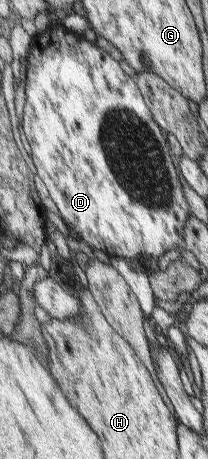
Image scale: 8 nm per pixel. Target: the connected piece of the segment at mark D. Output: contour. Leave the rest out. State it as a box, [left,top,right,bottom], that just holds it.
[21,26,192,263]

